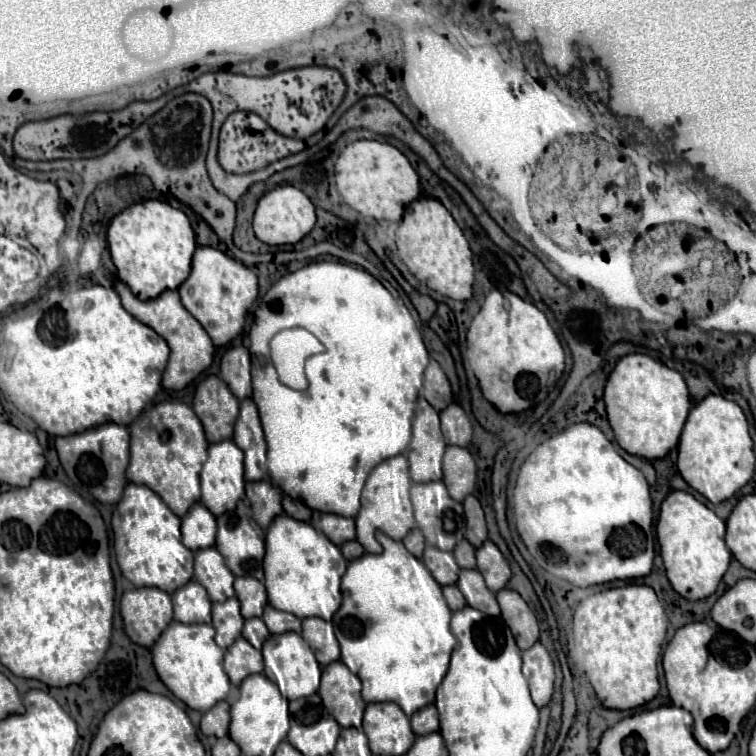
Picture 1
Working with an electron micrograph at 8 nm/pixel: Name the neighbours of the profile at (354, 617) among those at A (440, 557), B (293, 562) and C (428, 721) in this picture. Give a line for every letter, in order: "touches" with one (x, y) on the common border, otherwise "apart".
A: touches (431, 574)
B: touches (341, 593)
C: touches (422, 707)

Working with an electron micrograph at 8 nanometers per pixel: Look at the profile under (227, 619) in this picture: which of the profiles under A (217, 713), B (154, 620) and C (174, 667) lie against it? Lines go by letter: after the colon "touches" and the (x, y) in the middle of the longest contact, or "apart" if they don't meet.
A: apart
B: apart
C: touches (214, 638)

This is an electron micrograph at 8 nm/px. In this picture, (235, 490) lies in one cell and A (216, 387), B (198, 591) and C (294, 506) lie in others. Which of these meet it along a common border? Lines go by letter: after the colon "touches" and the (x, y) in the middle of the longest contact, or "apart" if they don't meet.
A: touches (221, 441)
B: apart
C: apart

